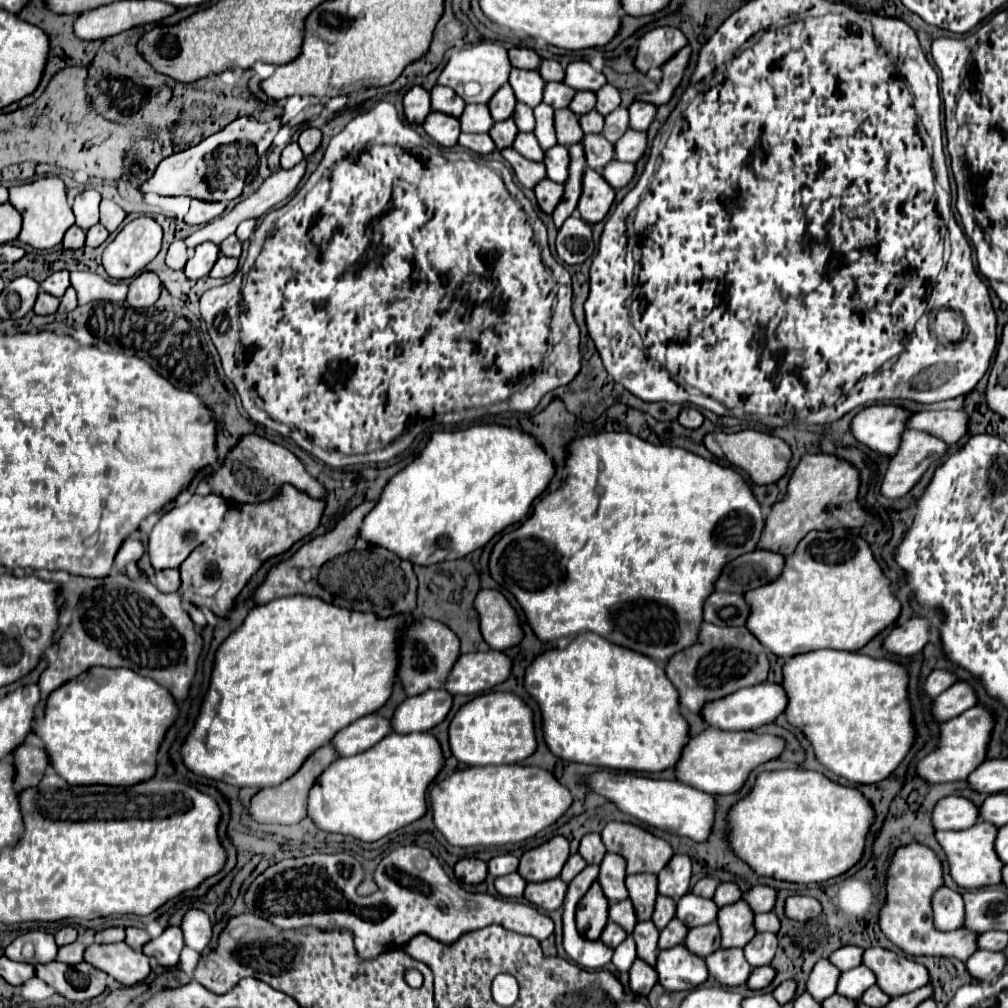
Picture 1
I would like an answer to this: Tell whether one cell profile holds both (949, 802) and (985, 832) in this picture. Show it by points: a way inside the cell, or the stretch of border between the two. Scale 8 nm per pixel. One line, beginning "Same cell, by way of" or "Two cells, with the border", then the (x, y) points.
Two cells, with the border (936, 832), (949, 830), (961, 831), (964, 829), (969, 829), (970, 827), (973, 827), (974, 825), (976, 825), (976, 823), (979, 822)

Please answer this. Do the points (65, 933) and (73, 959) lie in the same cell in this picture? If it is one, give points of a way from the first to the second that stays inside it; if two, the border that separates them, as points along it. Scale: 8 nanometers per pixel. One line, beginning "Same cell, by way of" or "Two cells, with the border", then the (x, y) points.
Two cells, with the border (59, 948), (63, 947), (64, 945), (72, 944), (79, 938)

